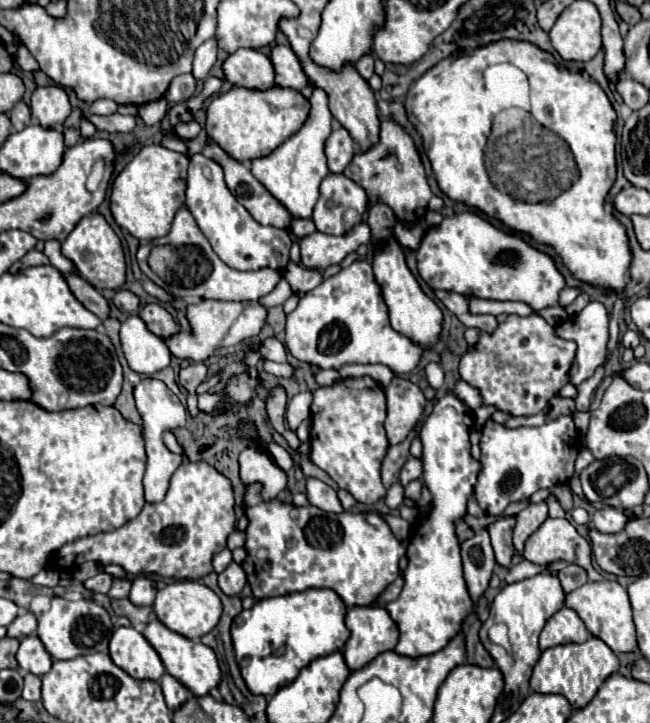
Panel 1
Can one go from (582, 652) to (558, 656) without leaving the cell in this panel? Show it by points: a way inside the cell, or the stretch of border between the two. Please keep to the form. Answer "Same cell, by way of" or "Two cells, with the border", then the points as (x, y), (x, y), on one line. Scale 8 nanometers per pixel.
Same cell, by way of (571, 647), (563, 658)

